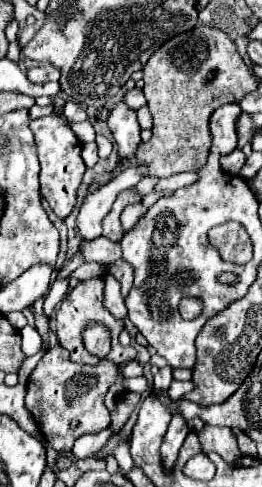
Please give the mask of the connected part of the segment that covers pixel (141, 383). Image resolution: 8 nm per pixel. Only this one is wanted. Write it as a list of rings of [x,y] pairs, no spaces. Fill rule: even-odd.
[[[144,376],[125,378],[123,386],[125,390],[142,394],[147,390],[147,380]]]

